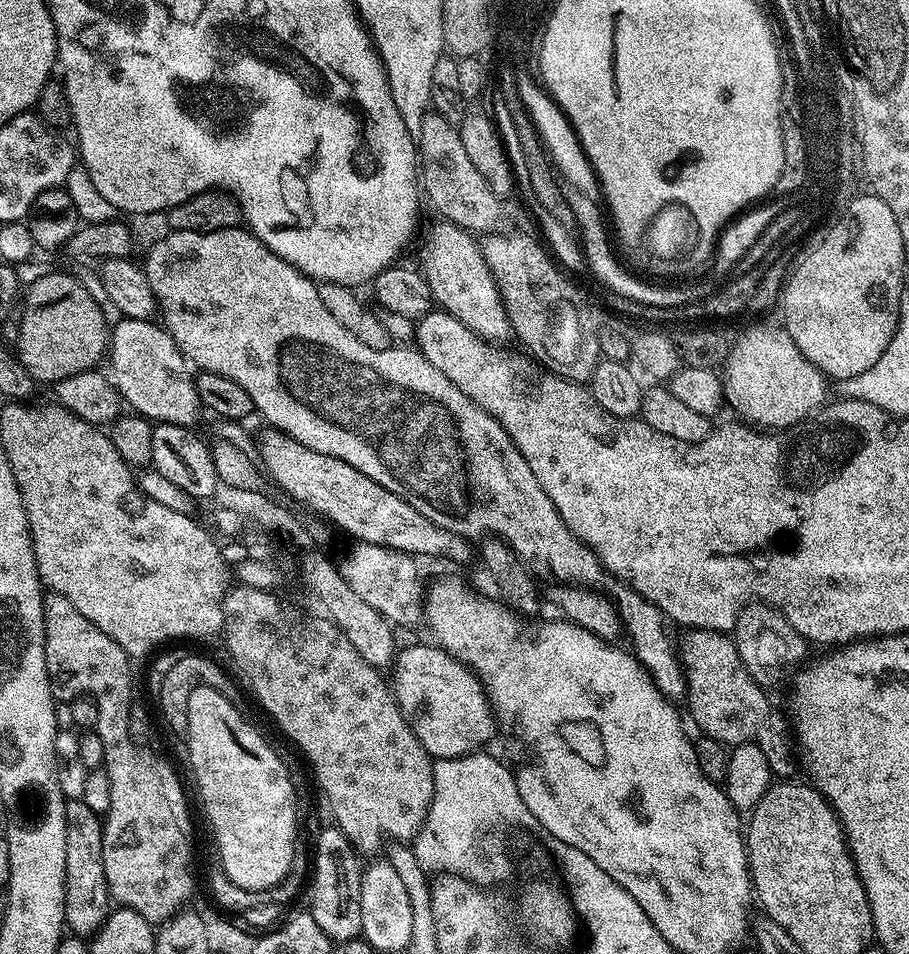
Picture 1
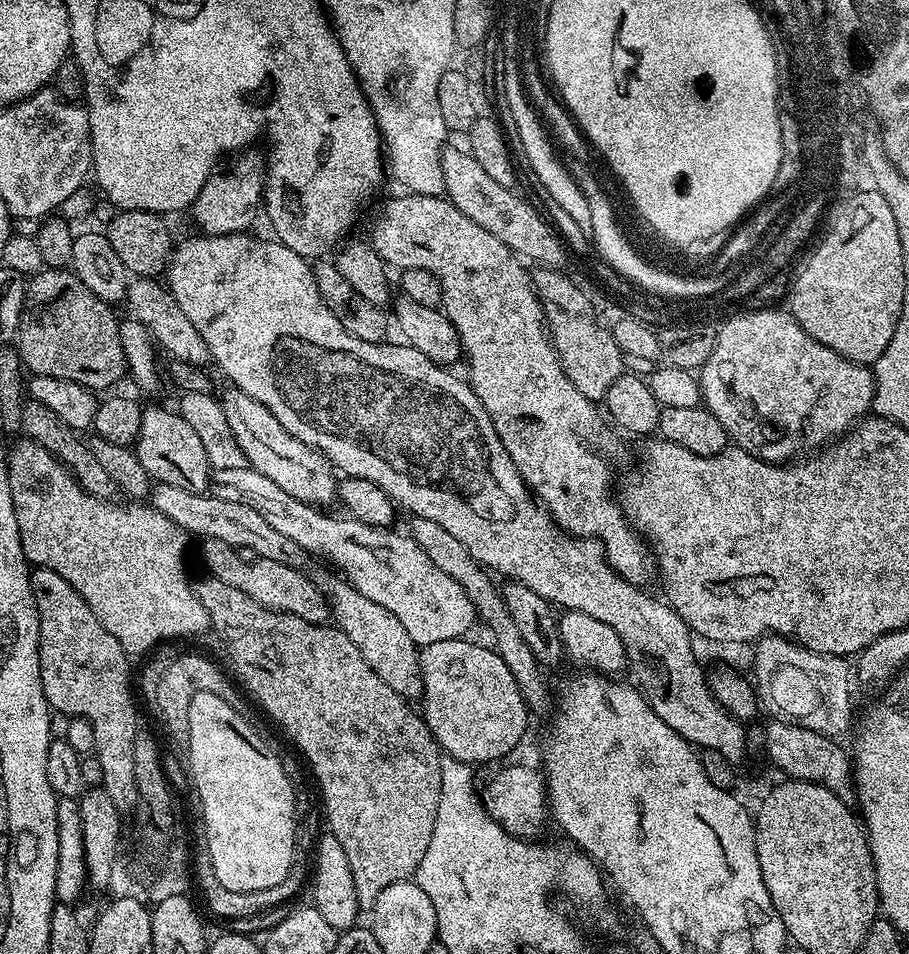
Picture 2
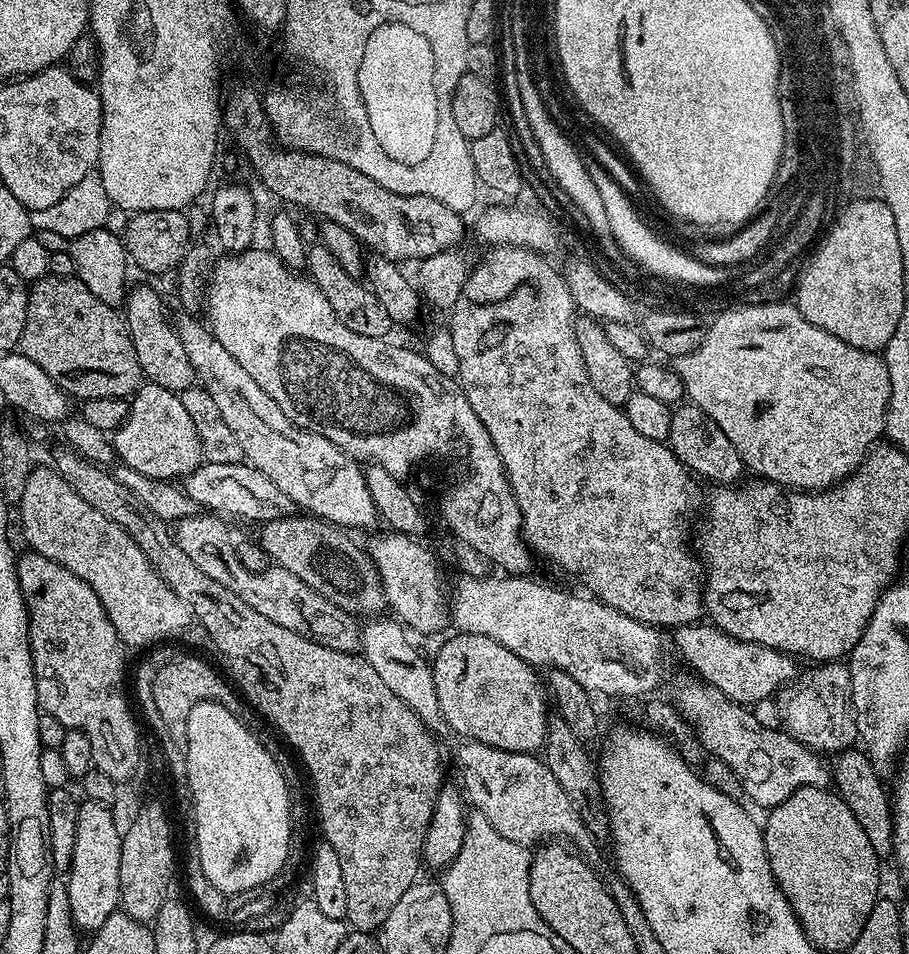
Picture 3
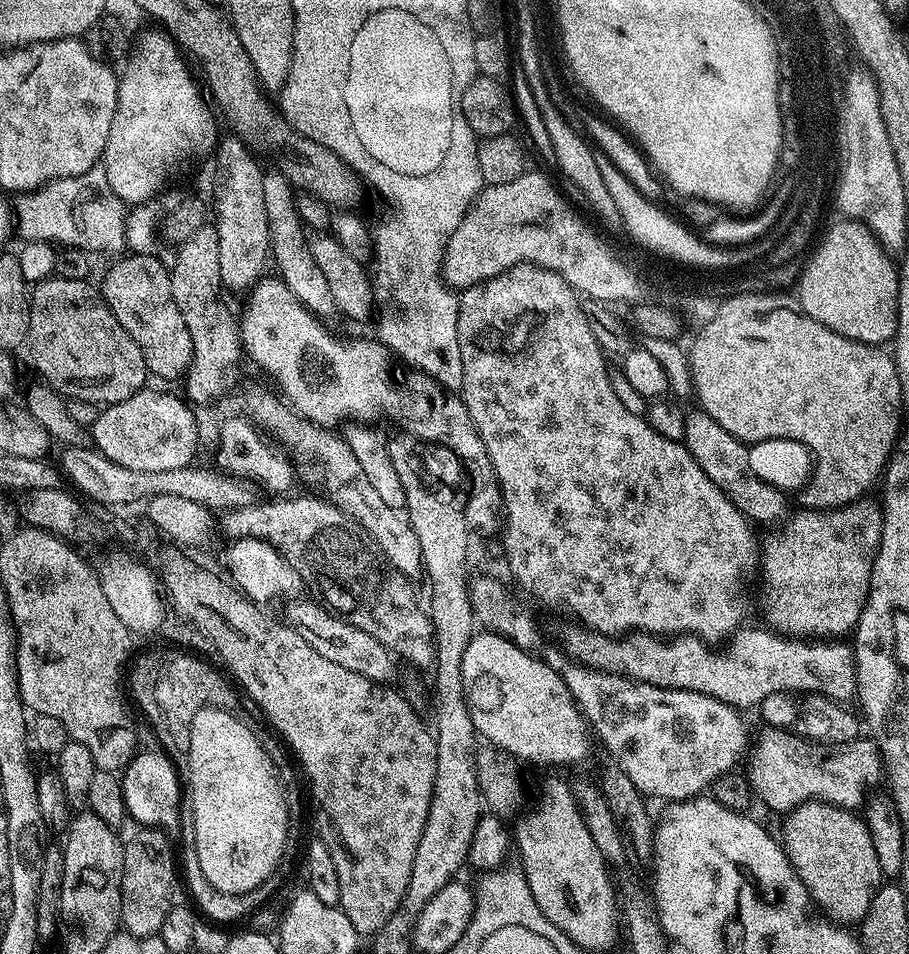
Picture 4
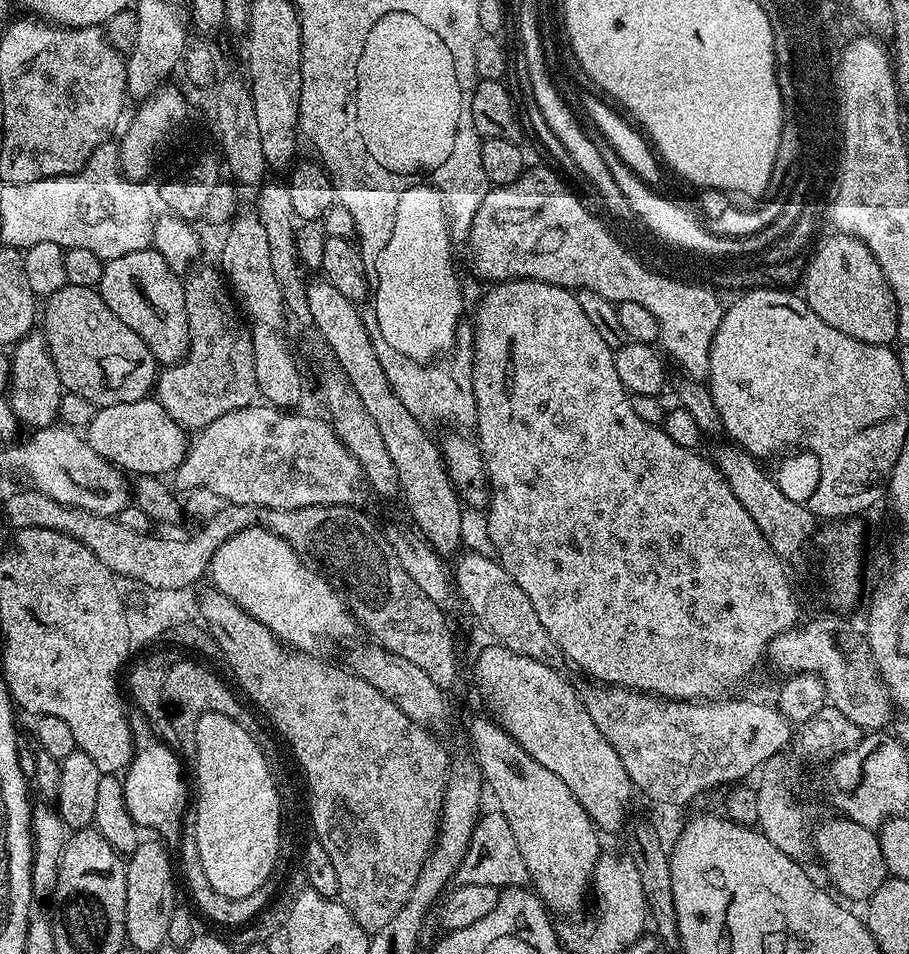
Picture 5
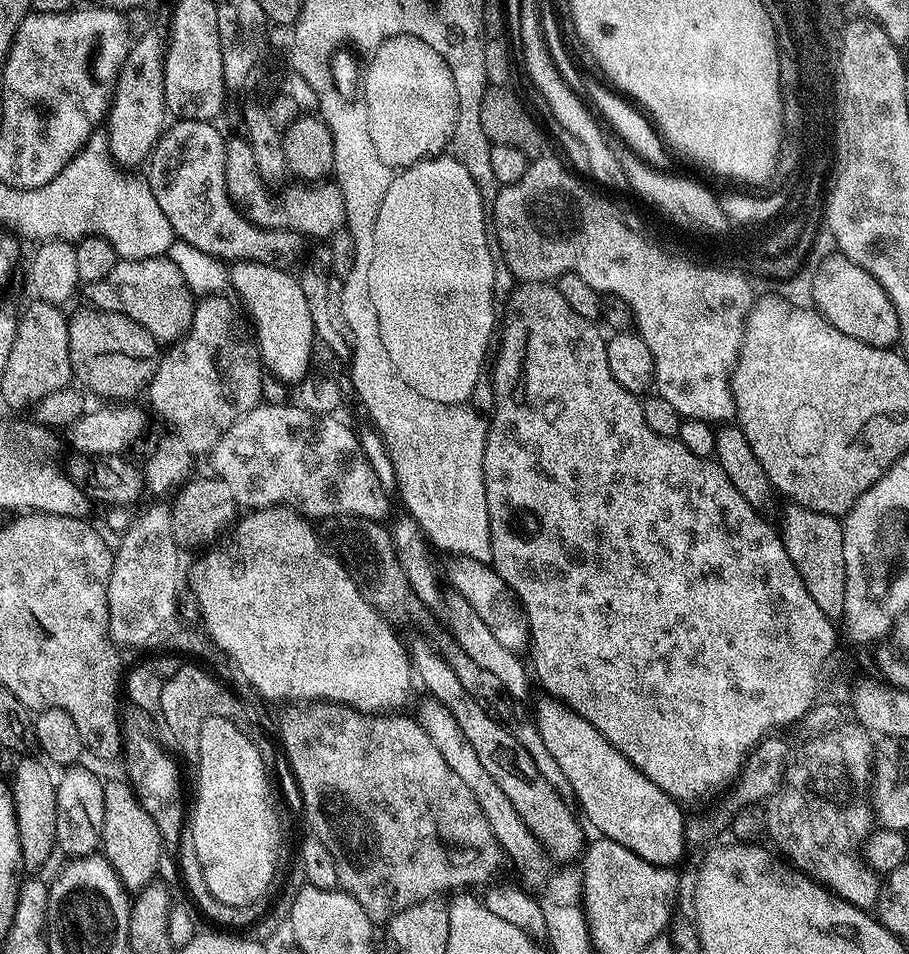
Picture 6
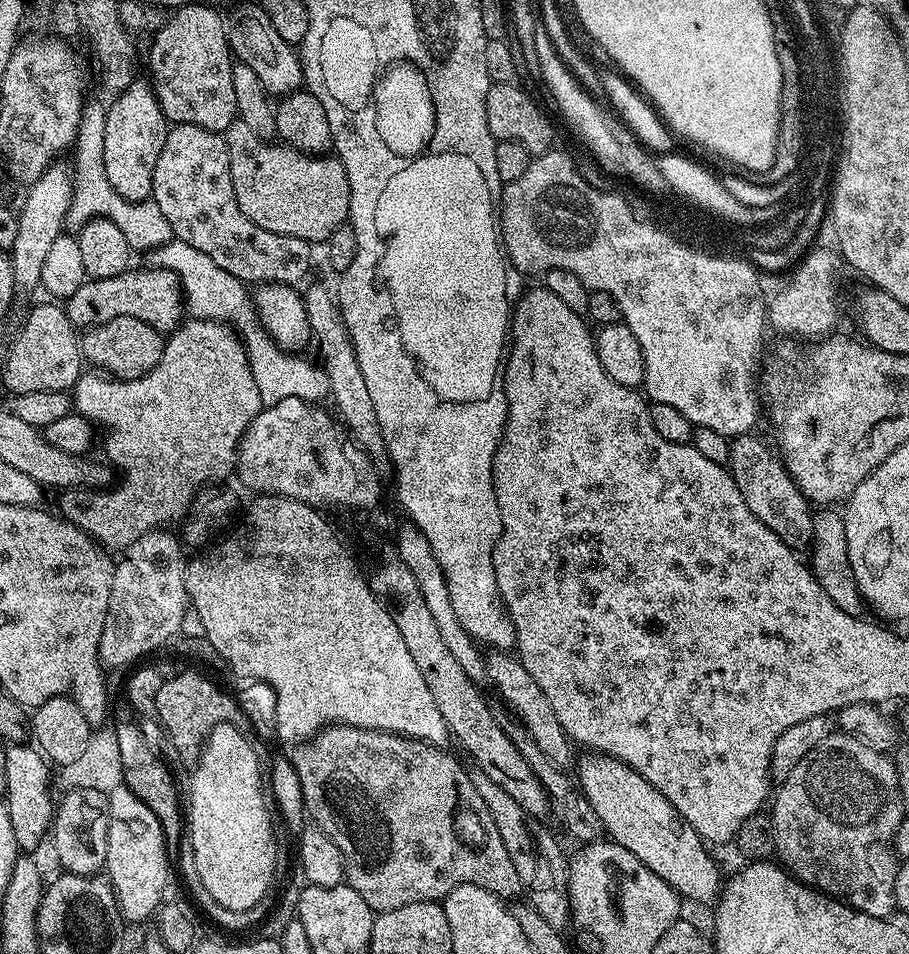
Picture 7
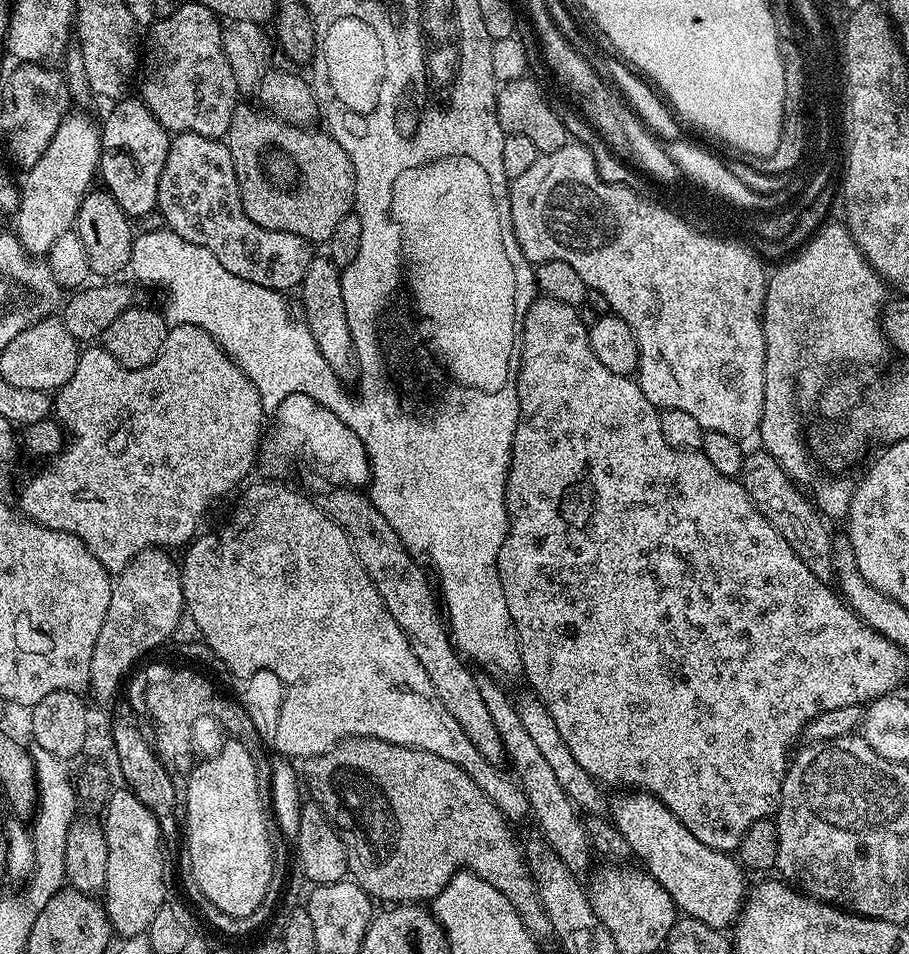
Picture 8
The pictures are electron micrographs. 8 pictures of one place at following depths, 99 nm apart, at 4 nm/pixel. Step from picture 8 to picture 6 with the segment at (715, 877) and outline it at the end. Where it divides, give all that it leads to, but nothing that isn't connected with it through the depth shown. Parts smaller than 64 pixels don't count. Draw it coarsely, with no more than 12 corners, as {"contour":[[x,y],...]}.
{"contour":[[562,700],[534,704],[583,819],[678,865],[686,816]]}

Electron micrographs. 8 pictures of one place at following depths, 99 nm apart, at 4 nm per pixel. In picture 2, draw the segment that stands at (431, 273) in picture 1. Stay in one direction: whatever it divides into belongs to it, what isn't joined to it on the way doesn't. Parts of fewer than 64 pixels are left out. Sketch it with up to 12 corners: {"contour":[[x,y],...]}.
{"contour":[[443,195],[372,220],[435,272],[466,379],[562,531],[632,584],[616,440],[570,382],[521,257]]}

